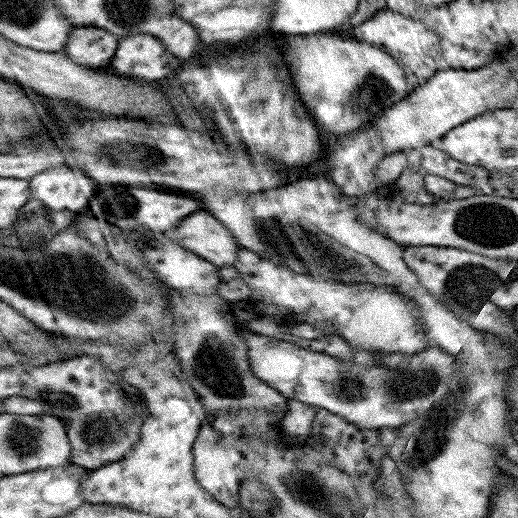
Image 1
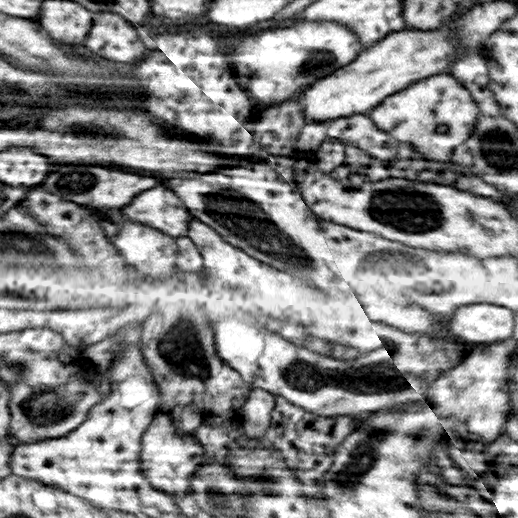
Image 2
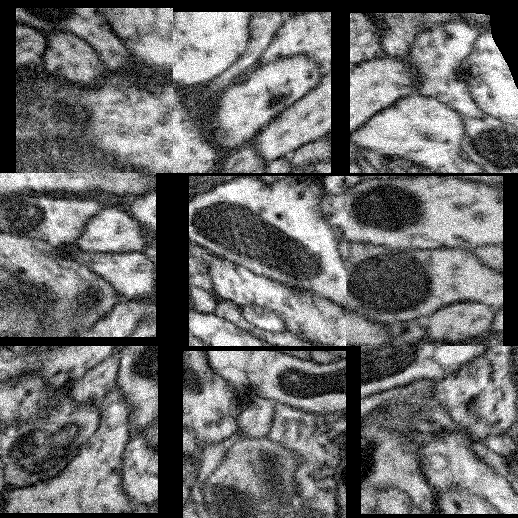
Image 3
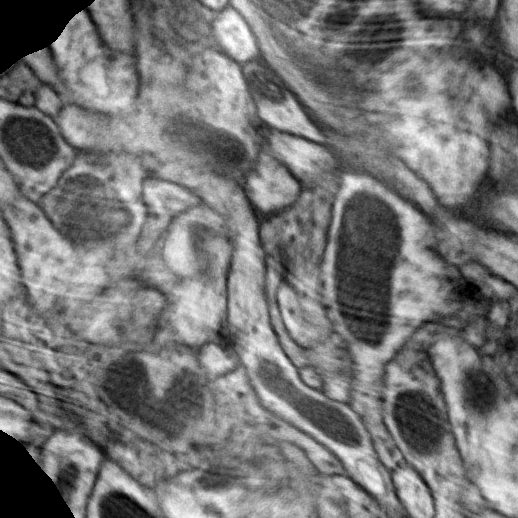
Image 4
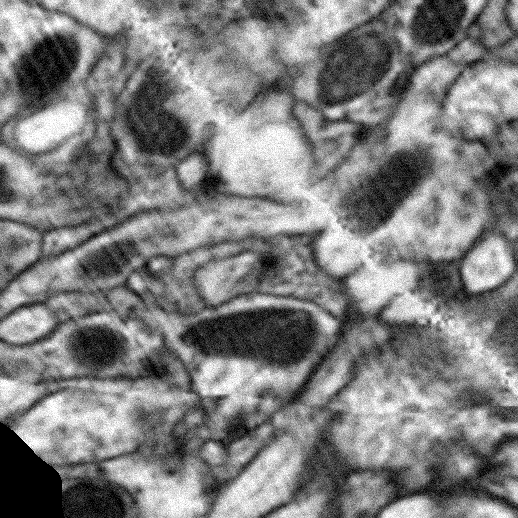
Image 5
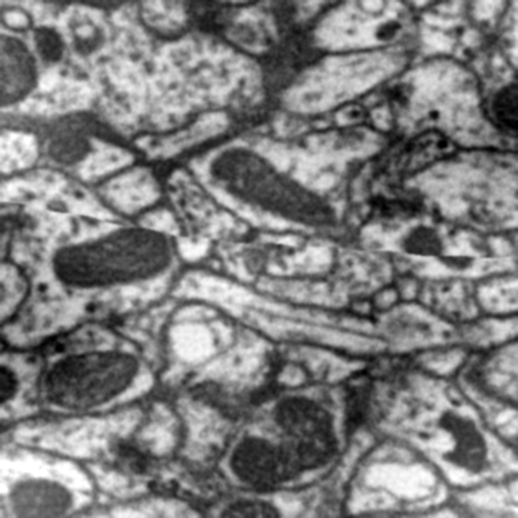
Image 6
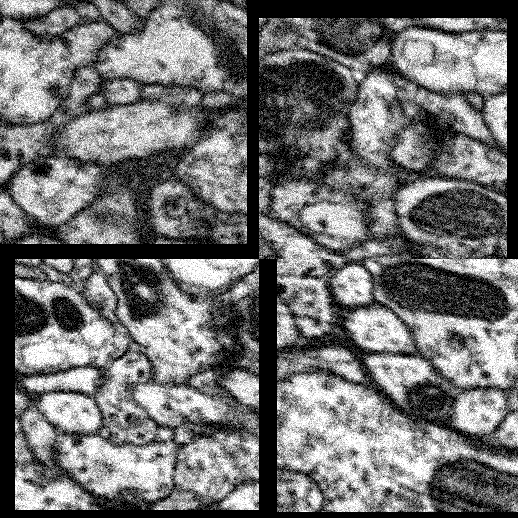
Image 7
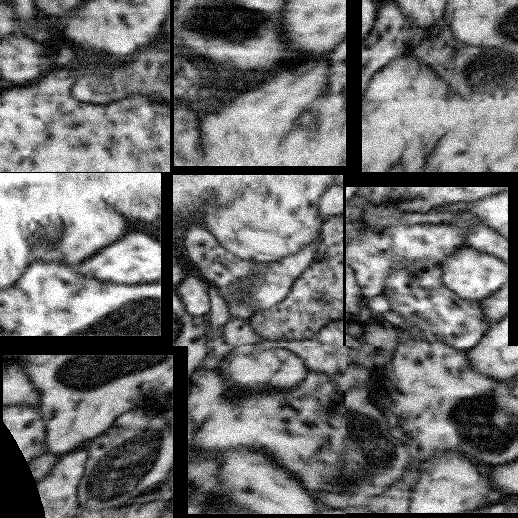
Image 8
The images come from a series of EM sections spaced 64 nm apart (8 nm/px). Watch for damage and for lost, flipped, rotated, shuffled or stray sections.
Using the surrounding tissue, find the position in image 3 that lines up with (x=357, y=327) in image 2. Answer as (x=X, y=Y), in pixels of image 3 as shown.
(x=344, y=332)

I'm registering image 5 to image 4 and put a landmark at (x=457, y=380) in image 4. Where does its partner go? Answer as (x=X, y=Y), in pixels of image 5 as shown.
(x=160, y=397)

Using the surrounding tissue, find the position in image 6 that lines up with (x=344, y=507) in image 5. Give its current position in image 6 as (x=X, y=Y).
(x=278, y=27)

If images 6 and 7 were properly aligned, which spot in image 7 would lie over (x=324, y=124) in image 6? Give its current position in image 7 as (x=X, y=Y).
(x=144, y=91)

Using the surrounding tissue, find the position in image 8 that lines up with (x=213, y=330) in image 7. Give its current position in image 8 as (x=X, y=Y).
(x=408, y=412)

